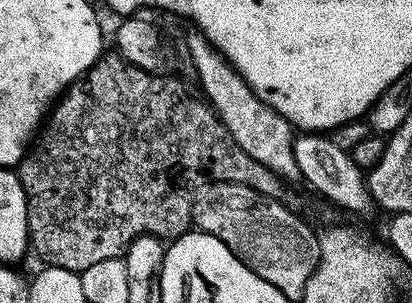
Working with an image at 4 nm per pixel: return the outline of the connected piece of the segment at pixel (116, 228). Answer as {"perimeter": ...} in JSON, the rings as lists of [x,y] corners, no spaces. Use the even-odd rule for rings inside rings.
{"perimeter":[[[114,54],[99,56],[95,64],[78,77],[53,105],[36,143],[23,156],[22,163],[17,165],[18,178],[27,196],[29,247],[33,254],[35,252],[43,260],[43,265],[81,274],[96,262],[121,257],[129,248],[127,240],[138,232],[161,232],[168,242],[185,236],[192,228],[190,211],[194,204],[186,204],[184,198],[178,198],[178,194],[172,192],[172,172],[182,174],[192,170],[192,174],[182,176],[180,182],[180,194],[188,198],[194,198],[206,184],[232,182],[248,186],[273,200],[287,199],[287,181],[268,170],[268,166],[256,162],[252,154],[244,154],[244,150],[236,146],[236,138],[232,138],[218,113],[201,95],[193,96],[185,88],[185,83],[178,79],[172,84],[172,88],[170,84],[164,84],[164,100],[162,96],[160,100],[154,100],[154,88],[150,88],[150,84],[156,86],[158,82],[156,79],[150,82],[148,70],[136,66],[136,72],[138,71],[142,92],[132,94],[134,102],[122,98],[114,104],[114,96],[126,96],[124,92],[116,92],[116,86],[120,88],[120,84],[126,82],[126,76],[120,76],[120,70],[114,70]],[[118,118],[126,118],[128,122],[116,128],[114,120]]]}

